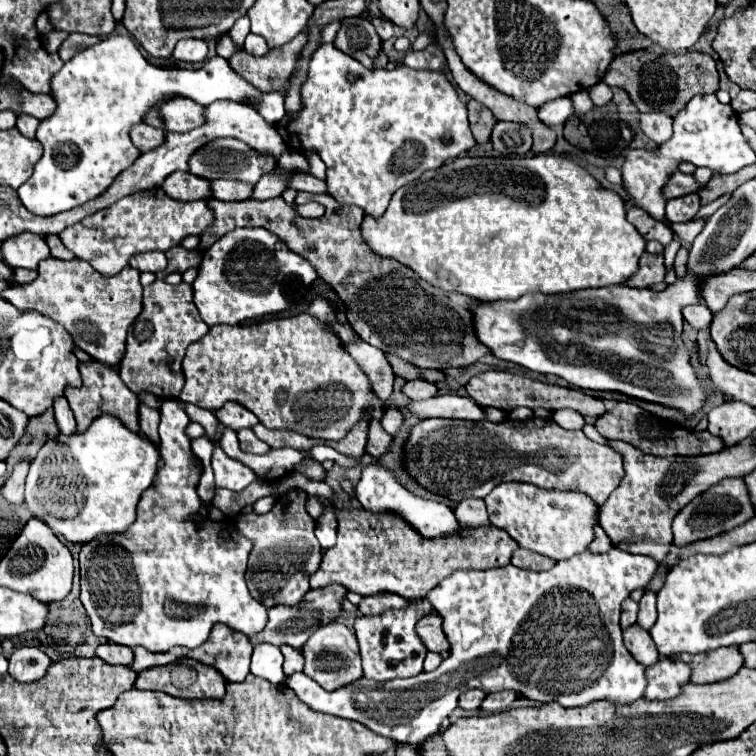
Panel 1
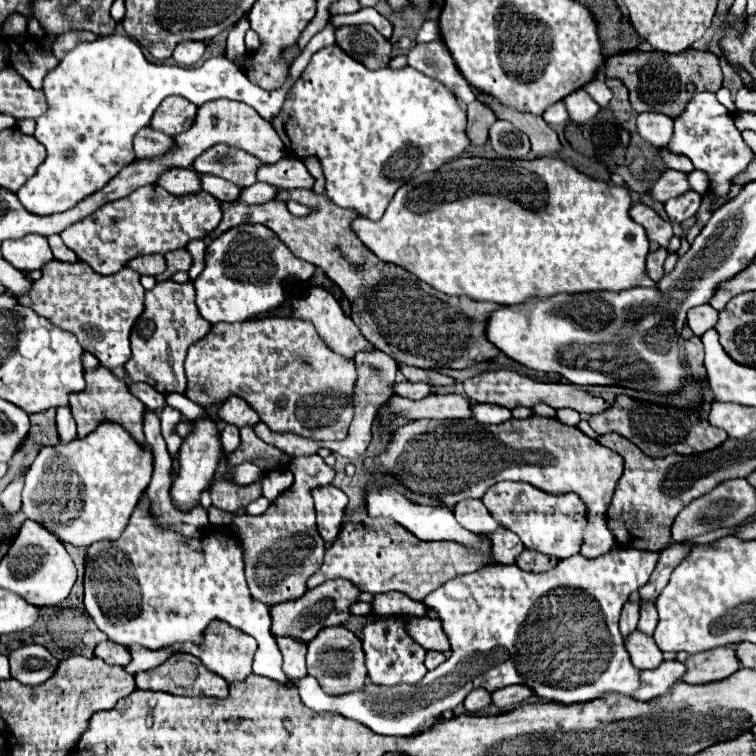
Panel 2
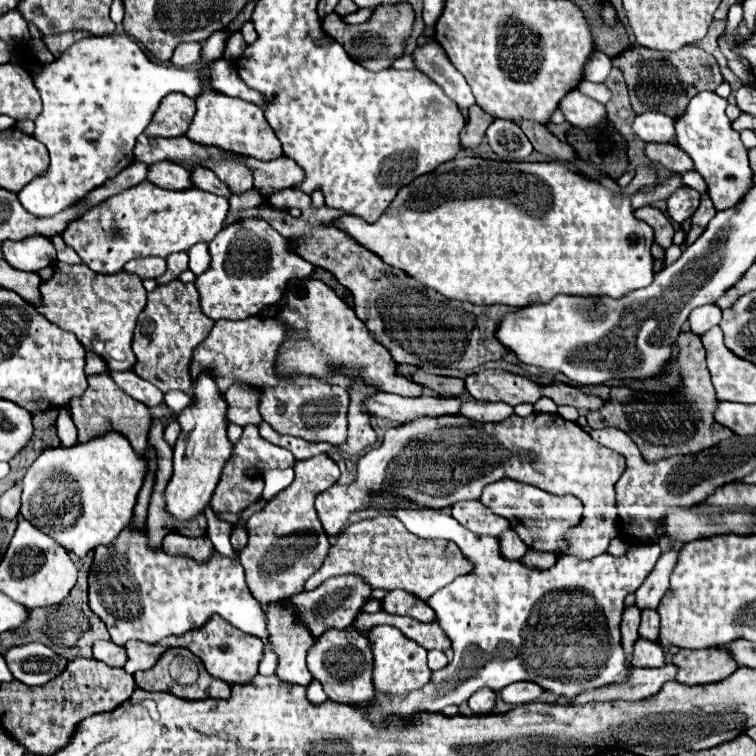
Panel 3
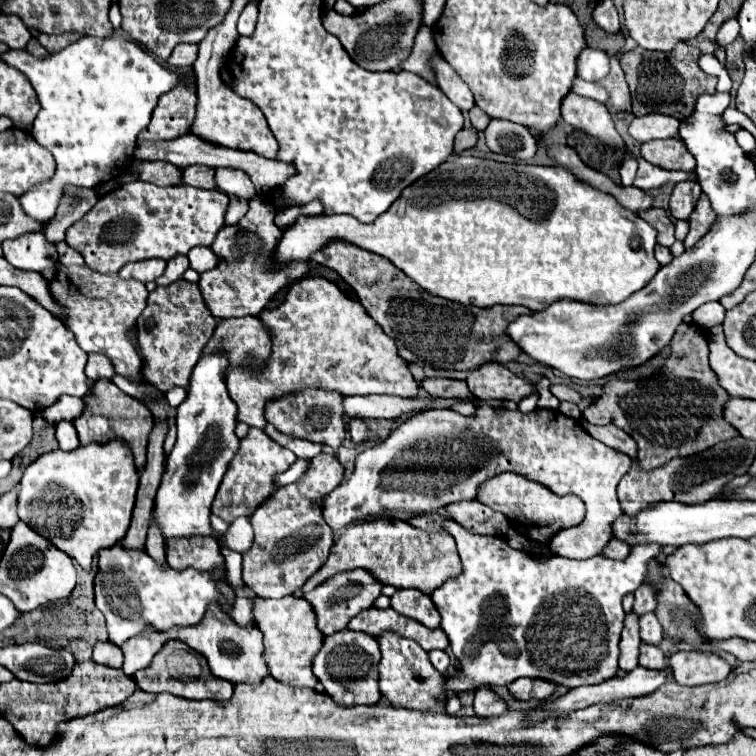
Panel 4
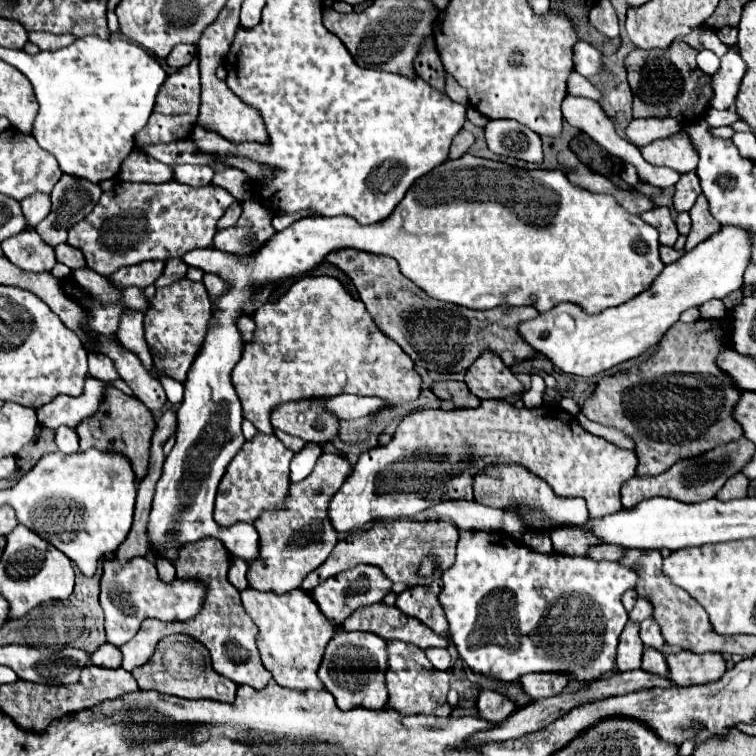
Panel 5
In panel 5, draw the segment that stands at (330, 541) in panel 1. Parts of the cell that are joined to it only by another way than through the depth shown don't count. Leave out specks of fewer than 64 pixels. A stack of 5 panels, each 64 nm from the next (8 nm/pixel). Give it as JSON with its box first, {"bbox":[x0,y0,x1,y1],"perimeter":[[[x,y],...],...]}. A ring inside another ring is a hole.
{"bbox":[328,400,638,556],"perimeter":[[[484,400],[478,408],[474,410],[418,410],[418,412],[412,412],[408,416],[404,416],[404,420],[398,424],[392,440],[386,444],[386,446],[376,446],[376,448],[370,448],[366,452],[360,454],[356,466],[354,466],[354,472],[346,478],[346,482],[340,486],[340,490],[334,494],[330,506],[328,506],[328,518],[332,522],[332,526],[336,528],[336,532],[350,532],[354,528],[364,528],[368,522],[372,520],[380,520],[380,518],[402,518],[402,516],[414,516],[426,508],[430,508],[434,502],[440,502],[440,500],[474,500],[473,480],[476,476],[476,472],[482,472],[486,466],[490,464],[520,464],[524,466],[528,472],[536,474],[536,476],[542,476],[544,482],[548,482],[552,486],[552,490],[558,494],[558,496],[580,496],[586,500],[589,510],[589,519],[594,520],[598,516],[608,516],[612,512],[618,512],[622,508],[620,504],[620,486],[622,482],[626,482],[630,476],[636,474],[636,466],[638,466],[638,458],[632,450],[622,450],[614,444],[610,444],[608,440],[600,440],[598,436],[592,436],[590,432],[586,432],[576,416],[568,414],[566,410],[562,410],[560,406],[538,406],[534,410],[528,410],[528,408],[514,408],[512,404],[508,402],[502,402],[502,400]],[[579,526],[575,528],[557,528],[550,532],[554,552],[566,556],[586,556],[592,546],[598,546],[600,540],[592,540],[588,532]]]}

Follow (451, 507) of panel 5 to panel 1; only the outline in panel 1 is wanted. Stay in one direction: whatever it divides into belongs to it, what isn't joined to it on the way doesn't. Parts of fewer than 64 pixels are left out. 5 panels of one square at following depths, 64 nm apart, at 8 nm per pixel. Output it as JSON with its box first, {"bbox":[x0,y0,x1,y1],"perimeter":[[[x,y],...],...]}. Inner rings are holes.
{"bbox":[454,498,488,526],"perimeter":[[[464,498],[456,510],[454,510],[458,522],[466,526],[480,526],[488,524],[488,514],[486,514],[486,504],[480,498]]]}

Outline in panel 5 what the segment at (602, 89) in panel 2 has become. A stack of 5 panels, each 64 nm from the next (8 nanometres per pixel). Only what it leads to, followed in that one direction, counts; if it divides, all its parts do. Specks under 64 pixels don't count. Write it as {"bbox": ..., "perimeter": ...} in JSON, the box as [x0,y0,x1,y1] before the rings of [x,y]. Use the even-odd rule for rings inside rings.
{"bbox":[568,72,600,100],"perimeter":[[[572,72],[570,78],[568,78],[568,94],[572,94],[572,96],[586,96],[586,98],[592,98],[592,100],[600,100],[600,90],[596,86],[592,86],[578,72]]]}

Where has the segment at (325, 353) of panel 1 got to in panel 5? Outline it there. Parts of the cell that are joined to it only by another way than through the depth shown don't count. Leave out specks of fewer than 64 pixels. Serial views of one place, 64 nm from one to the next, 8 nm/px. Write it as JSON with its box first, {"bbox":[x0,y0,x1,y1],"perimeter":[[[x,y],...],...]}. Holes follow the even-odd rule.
{"bbox":[238,316,340,442],"perimeter":[[[242,316],[242,320],[238,322],[238,328],[240,328],[240,334],[242,334],[242,340],[244,344],[252,342],[254,340],[254,330],[256,330],[256,322],[252,316]],[[316,398],[292,400],[276,406],[270,412],[270,422],[274,428],[298,436],[306,442],[332,442],[338,436],[340,424],[332,412],[322,408],[322,402]]]}

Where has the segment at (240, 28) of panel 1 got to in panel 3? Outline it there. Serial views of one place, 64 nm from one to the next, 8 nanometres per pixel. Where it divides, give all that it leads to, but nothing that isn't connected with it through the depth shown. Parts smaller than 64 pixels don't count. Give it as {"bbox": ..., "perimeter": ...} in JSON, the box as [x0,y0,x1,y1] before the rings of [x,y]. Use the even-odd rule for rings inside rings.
{"bbox":[224,30,246,60],"perimeter":[[[236,30],[236,32],[232,32],[232,36],[228,38],[228,44],[226,44],[226,50],[224,50],[224,58],[226,58],[226,60],[236,60],[236,58],[242,56],[244,48],[246,48],[246,42],[244,42],[244,38],[242,38],[242,32]]]}

